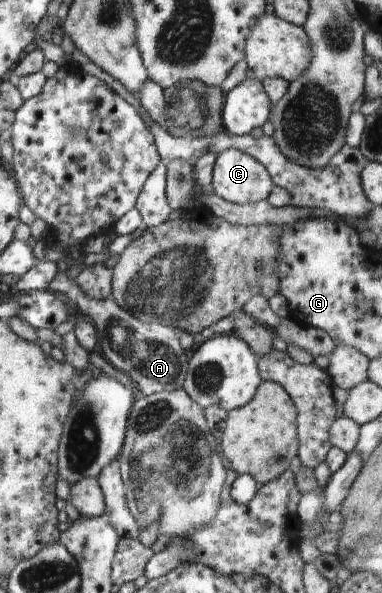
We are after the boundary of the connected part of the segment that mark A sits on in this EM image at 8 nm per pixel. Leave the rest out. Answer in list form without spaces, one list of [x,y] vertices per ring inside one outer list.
[[[69,270],[58,273],[48,286],[52,292],[61,292],[72,299],[76,308],[91,318],[96,330],[97,347],[109,364],[126,374],[129,381],[137,384],[141,396],[149,396],[159,391],[181,389],[186,374],[190,353],[179,343],[183,330],[159,323],[155,320],[136,319],[123,310],[111,297],[95,300],[86,297],[77,286]]]

